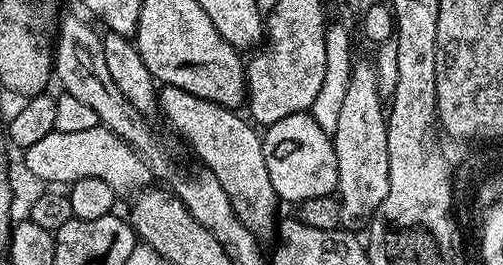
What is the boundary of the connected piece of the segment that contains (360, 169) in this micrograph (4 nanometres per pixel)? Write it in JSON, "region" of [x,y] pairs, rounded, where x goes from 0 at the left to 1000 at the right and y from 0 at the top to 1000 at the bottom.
{"region":[[[708,234],[698,302],[686,336],[686,396],[670,442],[662,513],[670,577],[670,747],[682,785],[684,830],[736,830],[773,728],[773,562],[769,558],[769,442],[765,374],[753,351],[744,234]]]}

